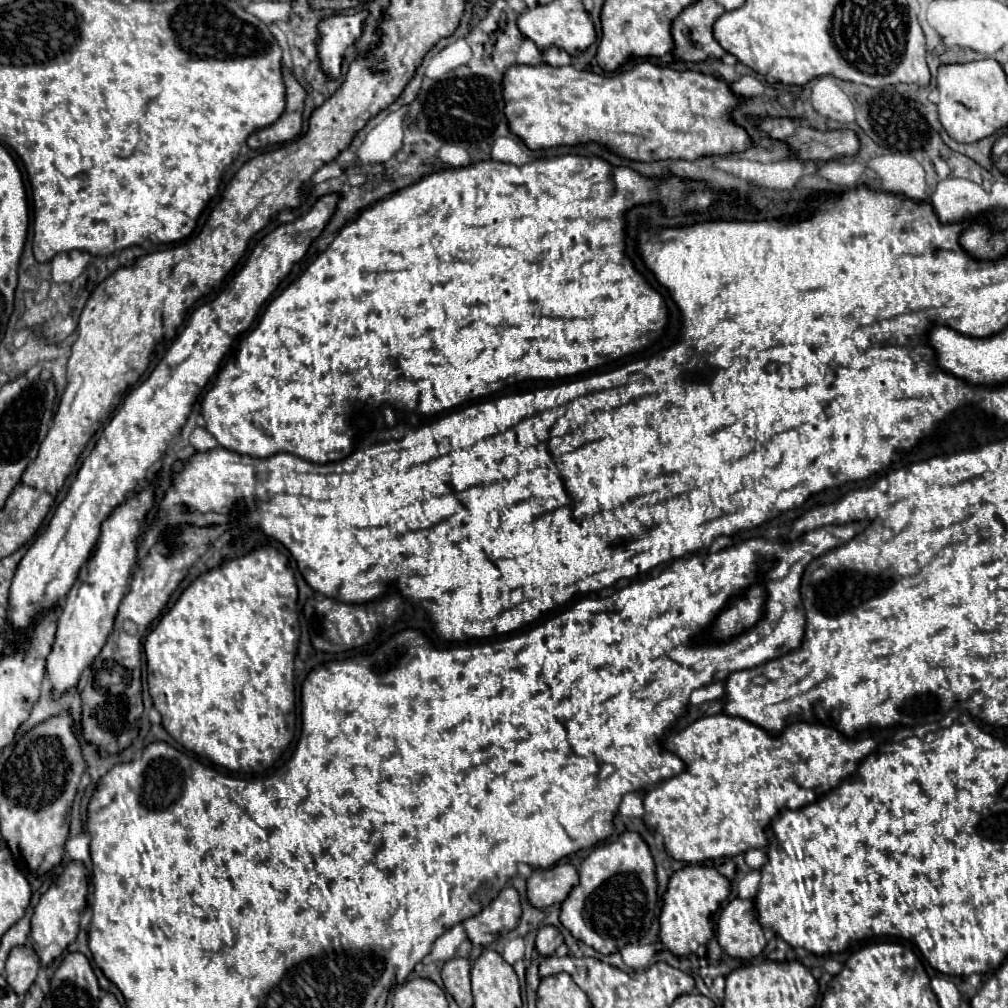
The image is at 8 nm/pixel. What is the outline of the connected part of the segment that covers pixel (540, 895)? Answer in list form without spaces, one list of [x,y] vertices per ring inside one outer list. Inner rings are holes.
[[[567,863],[549,869],[535,869],[527,879],[527,901],[537,909],[561,903],[577,885],[577,879],[577,869]]]

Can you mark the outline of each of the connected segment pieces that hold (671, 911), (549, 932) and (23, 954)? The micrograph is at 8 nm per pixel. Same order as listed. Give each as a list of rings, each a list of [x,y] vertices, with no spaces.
[[[685,865],[683,869],[675,871],[663,895],[663,909],[659,917],[661,943],[675,957],[687,957],[695,953],[701,943],[707,943],[713,937],[713,913],[717,913],[721,903],[729,897],[729,891],[729,881],[719,875],[715,867]]]
[[[545,925],[545,927],[539,929],[539,933],[537,933],[537,951],[539,951],[541,957],[553,955],[559,945],[563,945],[563,937],[561,937],[557,927]]]
[[[29,945],[11,949],[5,973],[7,973],[7,983],[19,997],[23,997],[29,991],[29,987],[35,983],[37,971],[39,971],[39,959]]]

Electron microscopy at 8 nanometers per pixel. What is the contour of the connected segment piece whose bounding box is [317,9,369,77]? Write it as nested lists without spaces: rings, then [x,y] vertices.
[[[363,9],[355,15],[335,13],[319,21],[317,53],[319,53],[319,67],[327,77],[341,75],[341,61],[345,57],[345,51],[361,39],[363,23],[367,17],[369,11]]]

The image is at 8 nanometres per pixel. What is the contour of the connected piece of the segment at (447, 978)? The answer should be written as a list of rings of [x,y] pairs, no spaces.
[[[461,957],[447,961],[441,969],[443,985],[459,1007],[473,1007],[469,969],[471,969],[471,963],[467,959],[461,959]]]

